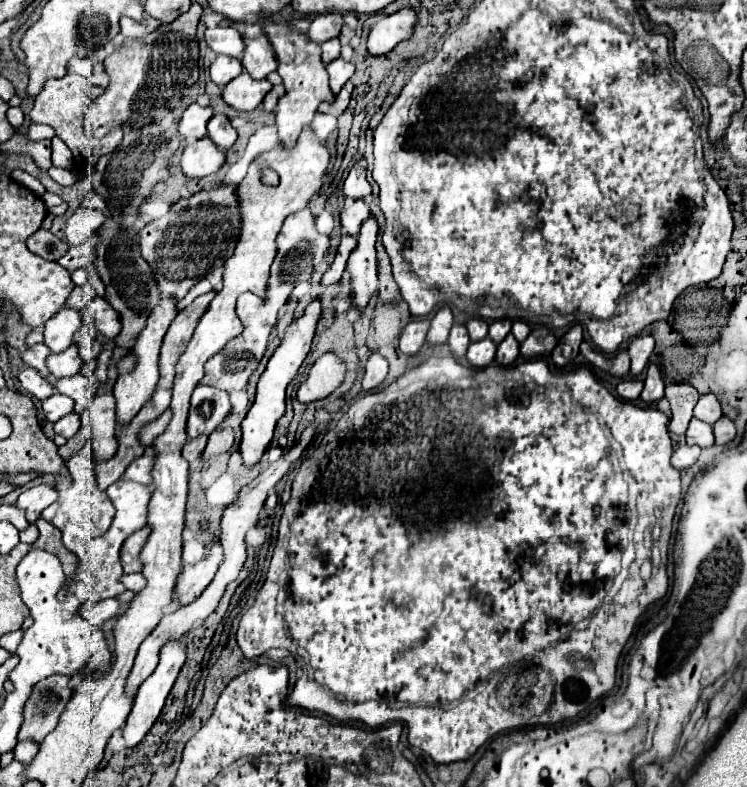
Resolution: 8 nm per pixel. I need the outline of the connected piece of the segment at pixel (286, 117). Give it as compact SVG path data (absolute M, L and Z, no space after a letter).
M266 22L264 32L266 36L270 36L270 42L274 46L276 60L278 60L278 74L282 76L286 86L286 94L278 100L278 106L276 106L276 126L278 126L280 146L294 148L302 130L312 124L316 116L316 108L322 102L332 102L334 94L328 86L328 72L320 60L318 44L312 44L312 40L308 40L306 34L300 34L296 28L286 24Z

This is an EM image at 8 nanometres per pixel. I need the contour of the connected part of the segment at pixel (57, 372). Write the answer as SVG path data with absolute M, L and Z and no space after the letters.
M72 344L70 348L66 348L64 352L60 354L52 354L48 356L46 360L50 372L56 376L56 378L64 378L64 376L74 376L80 372L84 360L80 356L80 346L78 344Z

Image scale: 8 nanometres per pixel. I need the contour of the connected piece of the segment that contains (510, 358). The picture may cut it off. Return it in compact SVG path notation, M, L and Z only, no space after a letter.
M508 334L508 336L498 344L496 362L498 362L500 366L510 366L510 364L514 364L514 362L518 360L518 356L520 356L518 346L520 346L520 344L516 342L516 338L514 338L512 334Z

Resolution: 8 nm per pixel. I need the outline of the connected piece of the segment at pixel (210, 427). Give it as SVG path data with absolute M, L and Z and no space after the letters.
M200 384L192 394L190 416L188 416L188 438L200 434L212 434L230 412L230 400L224 390Z

